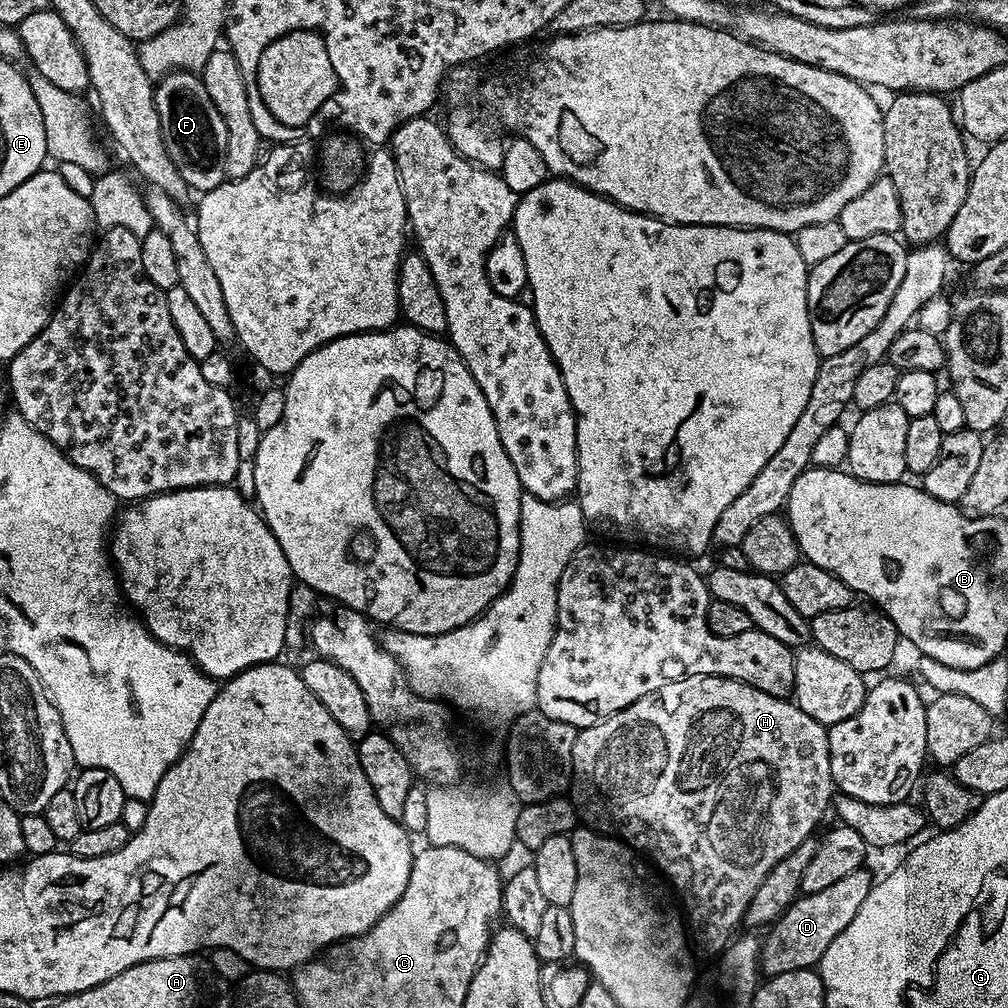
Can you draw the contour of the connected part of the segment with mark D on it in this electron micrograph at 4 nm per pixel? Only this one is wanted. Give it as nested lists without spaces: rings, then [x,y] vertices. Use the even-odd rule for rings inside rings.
[[[867,867],[859,868],[854,874],[846,874],[846,878],[826,886],[826,890],[805,892],[796,897],[796,901],[771,925],[766,934],[768,938],[763,939],[760,967],[765,977],[771,978],[790,970],[815,969],[819,965],[830,942],[850,926],[854,914],[858,914],[862,902],[866,902],[866,894],[870,894],[874,883],[874,876],[868,871]]]

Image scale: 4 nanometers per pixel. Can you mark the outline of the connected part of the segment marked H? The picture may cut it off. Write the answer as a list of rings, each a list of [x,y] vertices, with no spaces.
[[[687,676],[684,680],[675,680],[655,688],[650,694],[638,698],[630,706],[618,710],[612,716],[599,720],[594,726],[579,729],[574,742],[572,755],[572,780],[574,788],[580,791],[578,808],[588,815],[587,823],[605,834],[619,838],[633,849],[645,852],[662,871],[668,875],[670,883],[680,895],[683,915],[690,929],[691,939],[704,952],[723,953],[737,935],[736,927],[744,924],[750,902],[758,894],[758,886],[798,846],[807,836],[813,835],[834,800],[834,785],[830,774],[830,742],[828,728],[820,724],[810,714],[806,714],[791,699],[771,696],[741,680],[731,680],[725,676]]]

